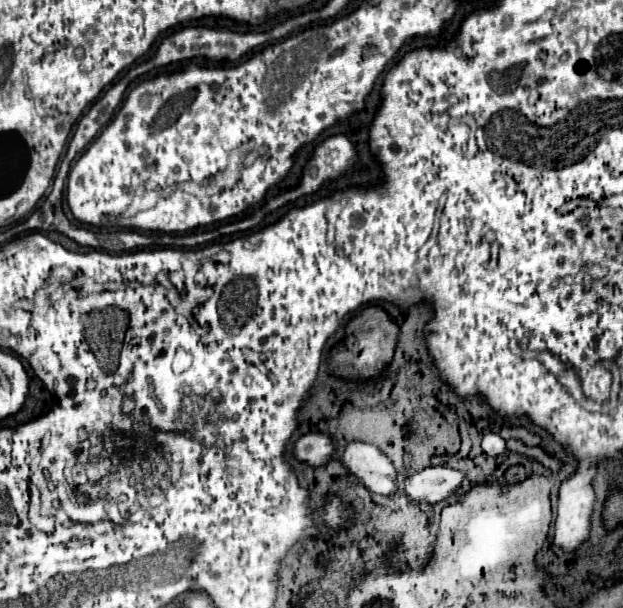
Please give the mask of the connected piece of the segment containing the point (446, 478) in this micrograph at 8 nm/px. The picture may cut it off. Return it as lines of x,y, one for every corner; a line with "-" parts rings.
428,467
412,475
406,481
404,489
406,489
406,495
416,501
436,503
452,497
460,487
462,479
464,479
462,471
448,469
448,467

